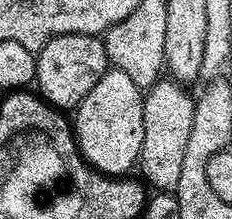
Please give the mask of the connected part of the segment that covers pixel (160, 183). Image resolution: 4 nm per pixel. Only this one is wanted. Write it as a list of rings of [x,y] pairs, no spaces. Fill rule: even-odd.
[[[158,78],[144,93],[143,146],[139,157],[140,175],[146,185],[157,190],[176,189],[183,167],[183,150],[187,150],[187,138],[191,136],[194,97],[184,83],[176,79]]]

